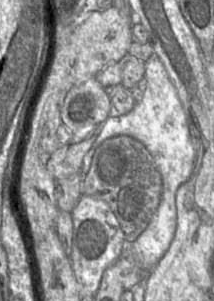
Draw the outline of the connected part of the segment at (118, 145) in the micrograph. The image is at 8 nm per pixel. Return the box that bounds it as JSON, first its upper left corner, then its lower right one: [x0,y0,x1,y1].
[80,135,162,244]

